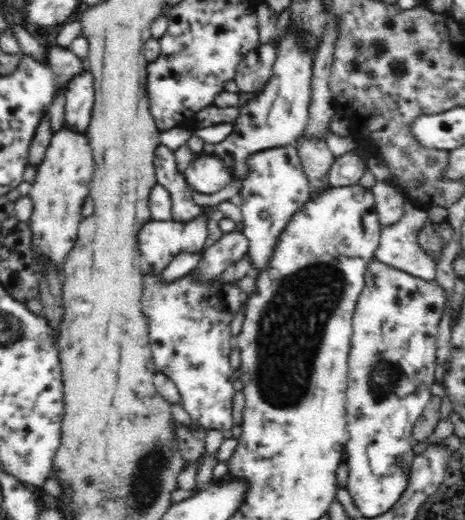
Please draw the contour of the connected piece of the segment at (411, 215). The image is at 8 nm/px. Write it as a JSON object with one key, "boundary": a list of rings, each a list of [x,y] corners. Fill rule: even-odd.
{"boundary":[[[407,198],[403,207],[402,218],[396,224],[381,228],[379,245],[373,258],[394,269],[415,276],[415,278],[422,278],[427,282],[432,282],[432,280],[436,279],[436,261],[418,243],[418,230],[424,226],[424,222],[429,220],[428,207],[412,203]]]}

